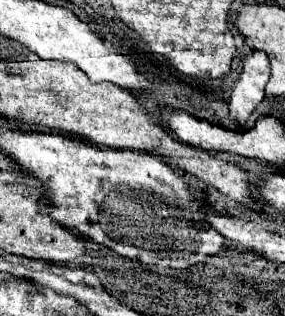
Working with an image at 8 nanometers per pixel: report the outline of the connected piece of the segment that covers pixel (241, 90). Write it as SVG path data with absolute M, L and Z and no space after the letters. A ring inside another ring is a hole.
M253 51L245 59L243 73L235 83L229 99L231 117L239 125L245 125L249 115L263 101L263 89L267 81L269 81L269 57L263 51Z

